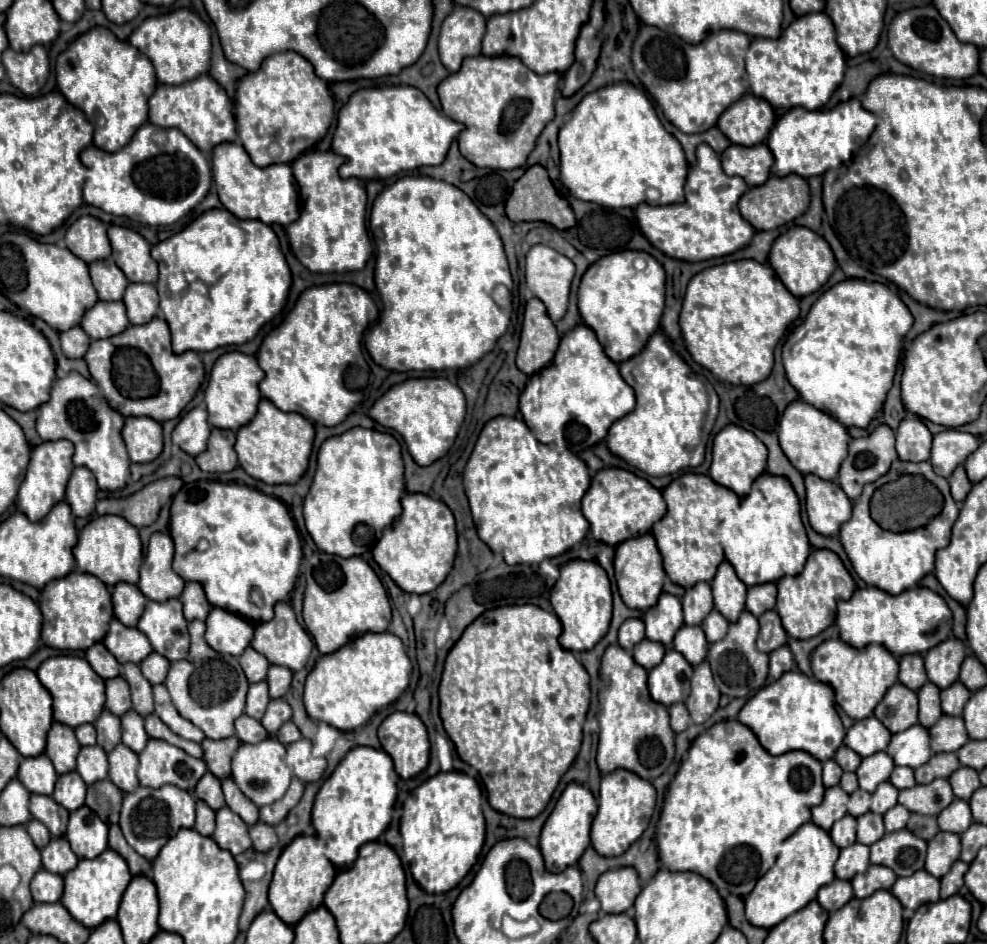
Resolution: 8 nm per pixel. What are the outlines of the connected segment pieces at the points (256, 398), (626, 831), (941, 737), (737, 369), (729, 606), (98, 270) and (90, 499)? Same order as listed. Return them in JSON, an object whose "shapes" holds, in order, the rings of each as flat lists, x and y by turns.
{"shapes":[[[226,352,222,354,216,362,214,368,210,372,210,380,204,392,204,402,206,402,206,410,208,410,208,422,214,428,228,428,228,430,238,430,244,424,248,424,254,414,256,414,256,406,260,402,260,390,258,384,264,378,262,368,258,366,254,356,242,354,242,352]],[[618,768,610,774,604,774,600,782,598,811,592,822,590,838,594,850,600,856,620,856,632,842,636,842,646,830,656,804,656,788,652,782,634,776,634,772,626,772]],[[942,714,940,720,928,730,930,732,930,748,932,752,956,752,962,744,970,740,964,720,960,716]],[[738,260,706,268,690,280,680,312,680,328,688,352,700,366,710,370,722,382,750,386,762,382,772,372,774,348,784,336,788,324,798,316,798,298,786,292,786,286,774,276,774,270,768,264,760,264,756,260]],[[724,560,712,580,714,608,728,618,728,622,738,620,746,602,746,584,736,576,734,566]],[[112,258,96,260,88,268,90,268,92,284,94,284,100,300,122,300,128,280,126,280,124,272,114,264]],[[74,468,68,488,66,488,66,502,72,508,74,516,86,518,94,512,94,504,98,500,98,484,96,476,88,468]]]}

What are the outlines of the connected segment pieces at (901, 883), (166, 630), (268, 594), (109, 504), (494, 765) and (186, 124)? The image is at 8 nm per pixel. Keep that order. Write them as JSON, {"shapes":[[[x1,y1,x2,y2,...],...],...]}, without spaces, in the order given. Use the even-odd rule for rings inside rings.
{"shapes":[[[926,870,914,872,914,876,898,878,892,886,892,894,900,900,904,908,916,910,922,904,940,900,940,880,930,876]],[[178,598,166,602,150,600,144,614,138,620,138,630,142,630,152,648,166,656,170,662,184,660,190,650,188,622,182,612,182,602]],[[200,480,194,486,184,486,174,496,168,530,174,540,174,562,172,562,174,572,180,574,184,580,200,582,212,606,240,614,252,622,266,622,274,618,274,604,290,598,302,562,302,548,298,546,300,538,294,520,288,508,278,498,236,482],[200,540,208,542,208,550,198,550],[254,588,262,596,262,606,256,606,250,600,250,592]],[[168,476,126,498,102,498,96,504,96,514,118,514,136,528,150,526,158,518,160,508,182,488,182,484,178,476]],[[532,604,484,612,448,652,438,688,440,718,458,756,478,770,490,806,514,818,534,818,546,808,560,776,574,762,582,742,582,724,590,704,590,678,576,656,558,644,560,632,558,616]],[[202,74,186,84,160,84,150,96,150,122,160,128,178,128,182,130,204,154,210,154,212,148,220,142,236,140,236,120,234,104,228,98,226,90,210,80,210,74]]]}

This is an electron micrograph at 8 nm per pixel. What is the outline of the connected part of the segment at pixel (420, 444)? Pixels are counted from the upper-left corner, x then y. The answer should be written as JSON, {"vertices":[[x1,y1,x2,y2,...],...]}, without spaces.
{"vertices":[[408,378,382,394,368,414,382,426,400,432,416,464,428,466,442,458,454,444,466,414,466,398,464,392,446,378]]}

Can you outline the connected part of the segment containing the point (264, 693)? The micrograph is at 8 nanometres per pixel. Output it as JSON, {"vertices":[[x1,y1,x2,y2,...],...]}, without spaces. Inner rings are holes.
{"vertices":[[262,680,258,684,250,684,248,698,246,698,246,714,260,720,264,716,264,712,266,712,268,702,270,702,270,694,268,694,266,680]]}

